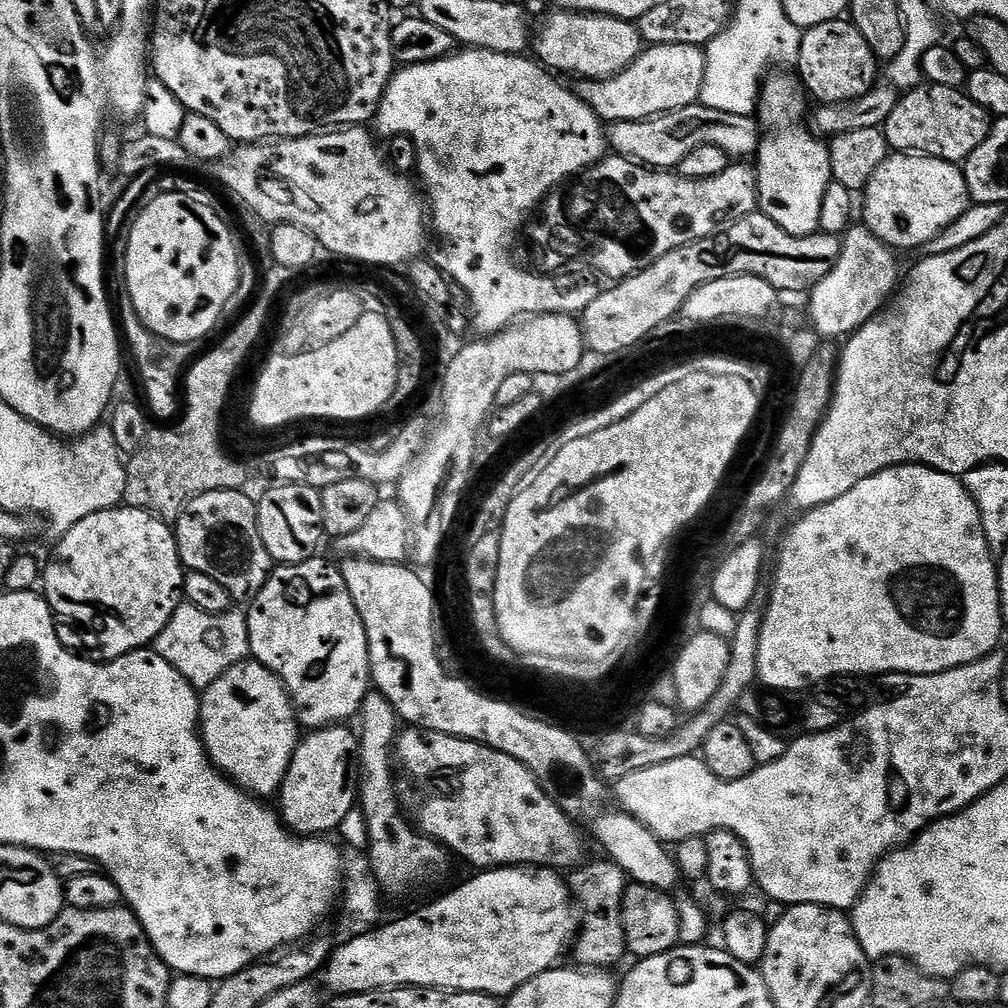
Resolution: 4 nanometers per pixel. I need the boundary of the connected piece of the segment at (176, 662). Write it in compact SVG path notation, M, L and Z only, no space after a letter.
M181 602L170 622L166 622L162 634L158 634L154 650L198 690L209 688L214 681L222 678L222 674L226 674L226 670L249 659L251 640L248 617L243 611L236 611L210 614L206 610L198 610L198 606Z

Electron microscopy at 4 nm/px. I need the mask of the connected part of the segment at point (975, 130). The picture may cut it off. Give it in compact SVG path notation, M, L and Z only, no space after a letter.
M921 82L909 87L901 95L899 102L894 106L894 110L890 110L890 114L884 119L882 131L888 140L889 149L893 153L933 156L939 160L959 165L967 160L970 154L974 154L974 150L978 150L978 146L982 146L982 142L986 142L993 123L994 120L990 113L982 106L978 106L978 102L969 98L967 91Z

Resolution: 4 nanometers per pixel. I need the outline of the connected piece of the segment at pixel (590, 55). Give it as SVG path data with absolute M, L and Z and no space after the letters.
M557 11L540 32L534 52L539 63L553 73L570 72L576 78L607 80L629 68L642 51L639 27L631 20L617 20L615 16L594 16L578 12Z

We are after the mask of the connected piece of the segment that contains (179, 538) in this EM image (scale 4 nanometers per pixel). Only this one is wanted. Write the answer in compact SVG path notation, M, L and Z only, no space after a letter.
M227 488L226 490L214 490L201 496L193 495L188 503L183 505L180 517L174 523L176 533L176 545L180 561L183 562L188 572L207 574L214 578L214 582L226 586L233 601L251 602L256 599L266 582L272 576L274 561L270 550L266 550L266 542L262 542L260 533L260 513L255 499L247 496L247 491Z

